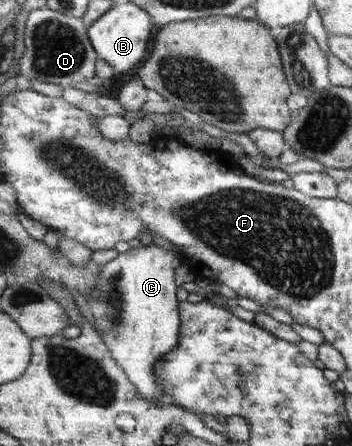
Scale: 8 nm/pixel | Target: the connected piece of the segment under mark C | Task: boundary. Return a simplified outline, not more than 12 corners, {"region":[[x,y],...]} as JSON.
{"region":[[174,252],[100,266],[87,306],[143,399],[180,343]]}

